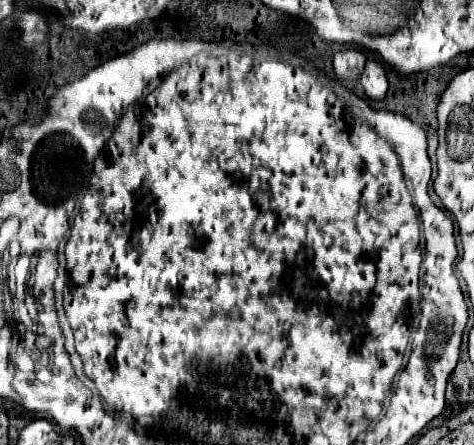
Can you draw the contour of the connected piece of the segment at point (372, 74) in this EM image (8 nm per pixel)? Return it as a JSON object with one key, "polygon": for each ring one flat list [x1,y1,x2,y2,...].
{"polygon":[[367,61,365,71,361,75,361,85,369,99,373,99,373,101,385,99,389,85,387,85,385,69,383,69,383,65,379,65,379,61]]}

